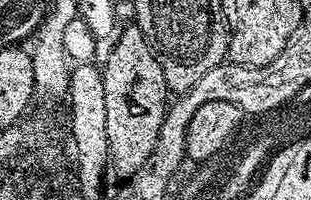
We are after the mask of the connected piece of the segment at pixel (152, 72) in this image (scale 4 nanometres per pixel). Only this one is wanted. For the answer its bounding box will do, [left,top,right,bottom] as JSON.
[101,25,171,179]

